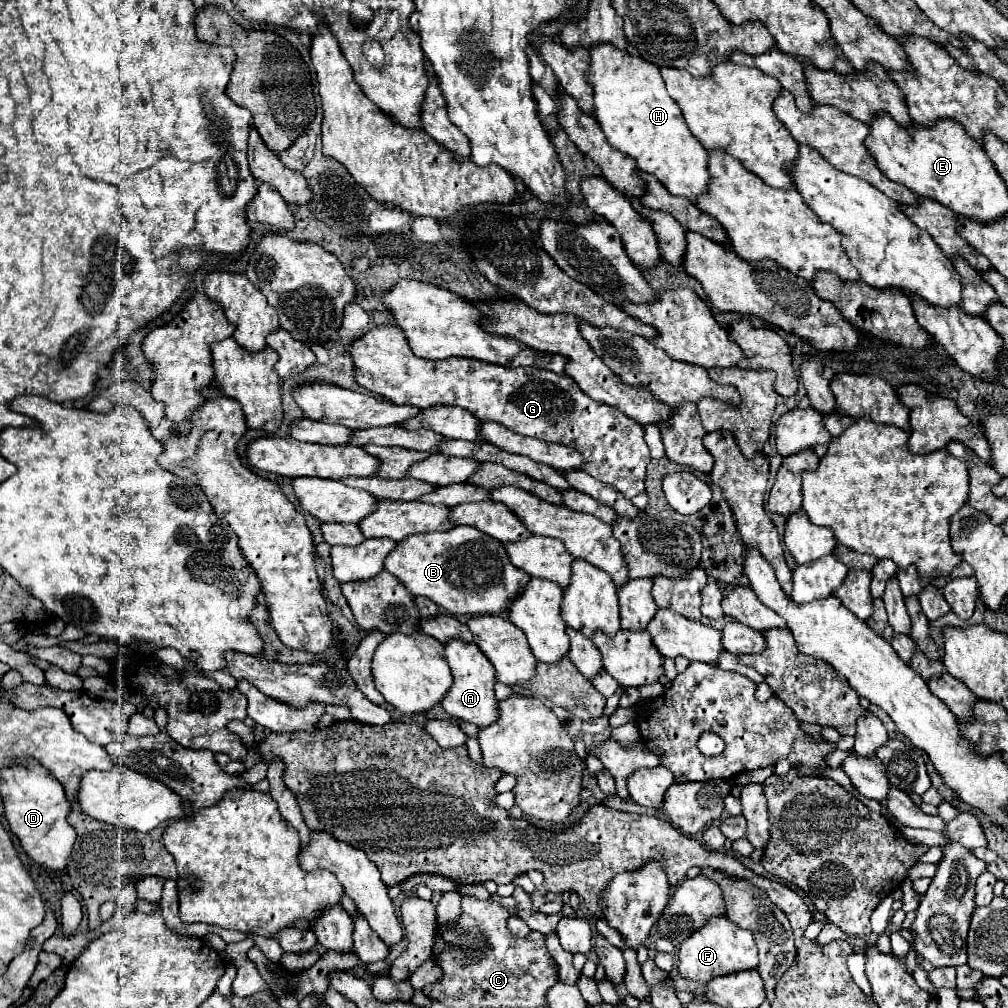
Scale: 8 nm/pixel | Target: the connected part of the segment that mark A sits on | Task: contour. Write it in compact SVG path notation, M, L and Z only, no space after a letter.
M451 639L445 643L445 659L451 667L453 685L449 687L449 691L441 699L443 709L451 717L471 721L477 727L491 725L499 717L499 705L495 699L495 691L493 691L495 673L493 673L493 665L489 663L489 659L481 653L481 649L475 643L467 643L461 639Z

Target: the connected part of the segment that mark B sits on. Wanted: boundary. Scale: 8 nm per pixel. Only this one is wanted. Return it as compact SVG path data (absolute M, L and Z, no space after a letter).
M465 525L443 533L401 539L385 559L385 569L393 573L411 595L429 597L451 615L503 615L509 611L513 597L517 597L529 581L529 575L509 561L501 541Z

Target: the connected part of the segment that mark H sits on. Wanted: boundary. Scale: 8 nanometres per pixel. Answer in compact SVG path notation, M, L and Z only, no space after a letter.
M603 43L589 47L589 57L591 61L589 61L587 83L593 87L593 107L595 107L593 115L599 121L601 129L605 131L607 141L621 153L629 153L629 157L637 161L637 167L645 173L655 175L669 189L669 193L697 203L697 195L705 193L705 185L709 181L707 151L691 135L679 105L669 97L659 67L637 55L621 51L615 45L603 45Z

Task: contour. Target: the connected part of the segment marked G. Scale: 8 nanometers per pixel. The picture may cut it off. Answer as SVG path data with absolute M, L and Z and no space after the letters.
M383 325L367 331L363 337L355 339L345 347L355 365L355 381L371 393L387 397L395 405L413 405L417 409L427 409L433 405L457 405L473 413L479 421L495 421L513 429L515 433L537 437L541 441L557 443L557 439L569 439L569 445L585 457L583 471L591 477L613 485L623 493L623 497L633 499L635 495L645 491L647 463L649 463L649 447L643 439L643 427L637 421L629 421L617 409L597 403L589 395L585 395L577 383L567 375L557 375L553 371L537 369L537 367L499 367L493 363L483 363L477 359L461 359L451 357L445 361L427 361L415 357L409 349L405 335L397 325Z

